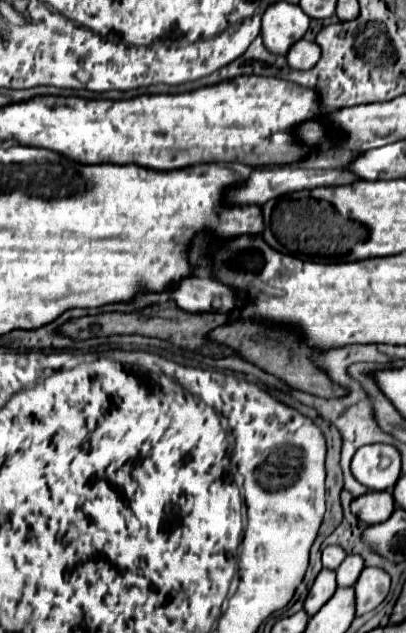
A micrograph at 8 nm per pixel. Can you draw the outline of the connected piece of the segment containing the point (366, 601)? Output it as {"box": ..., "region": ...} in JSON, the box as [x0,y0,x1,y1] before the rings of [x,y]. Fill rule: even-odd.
{"box":[355,568,389,616],"region":[[[365,568],[355,584],[355,616],[375,610],[389,594],[389,574],[381,568]]]}

